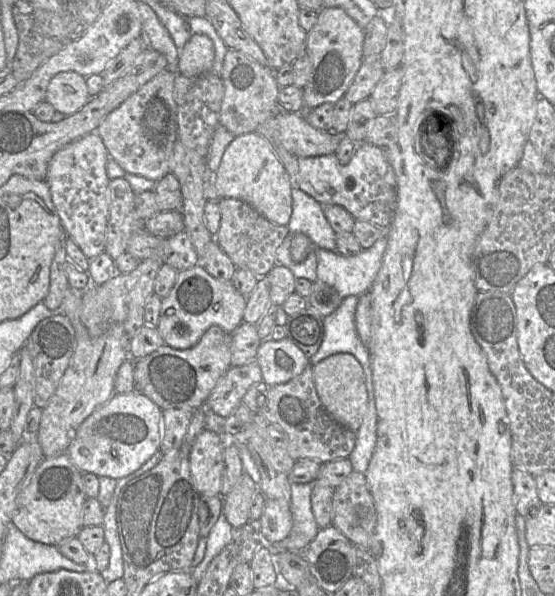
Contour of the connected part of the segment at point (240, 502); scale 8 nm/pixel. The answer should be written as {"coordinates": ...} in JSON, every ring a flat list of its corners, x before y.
{"coordinates":[[244,472,233,489,223,497,222,513,232,528,248,523,249,508,258,485]]}

